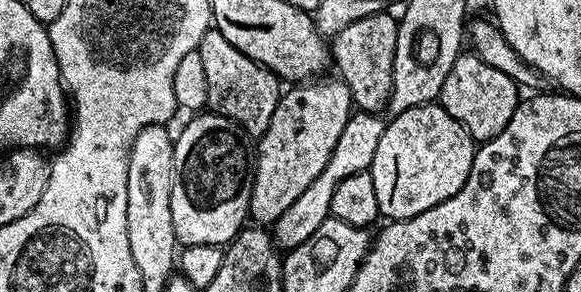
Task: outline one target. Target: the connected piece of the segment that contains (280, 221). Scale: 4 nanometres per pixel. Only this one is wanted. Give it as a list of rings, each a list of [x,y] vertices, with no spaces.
[[[352,112],[337,138],[337,147],[333,147],[333,155],[329,155],[329,163],[325,163],[325,171],[321,171],[321,175],[317,175],[317,179],[313,179],[313,183],[309,183],[309,187],[305,187],[305,191],[293,199],[292,205],[286,211],[281,211],[275,221],[273,236],[280,250],[290,251],[301,247],[301,243],[305,243],[305,239],[309,239],[309,235],[313,235],[321,223],[325,223],[325,219],[331,216],[333,191],[337,191],[337,183],[341,183],[341,179],[349,179],[349,175],[370,170],[373,154],[377,152],[377,143],[381,143],[383,134],[385,121],[381,118],[379,113]]]

